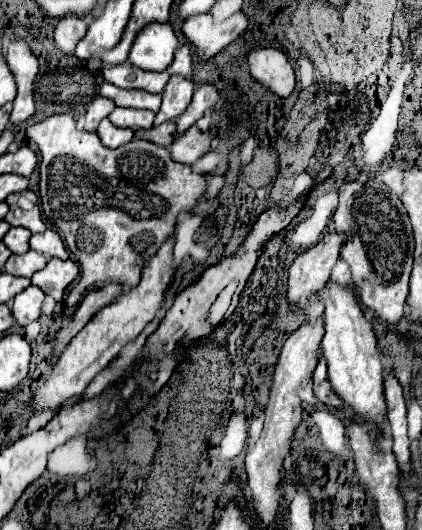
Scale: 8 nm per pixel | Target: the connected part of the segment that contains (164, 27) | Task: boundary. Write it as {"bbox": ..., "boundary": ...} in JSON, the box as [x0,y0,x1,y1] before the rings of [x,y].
{"bbox":[129,22,179,72],"boundary":[[[153,22],[137,34],[133,48],[129,52],[129,62],[143,70],[161,72],[173,62],[177,46],[179,40],[173,26],[169,22]]]}

